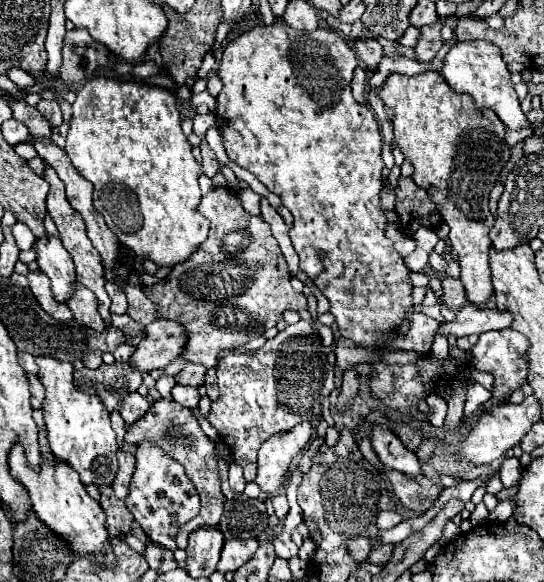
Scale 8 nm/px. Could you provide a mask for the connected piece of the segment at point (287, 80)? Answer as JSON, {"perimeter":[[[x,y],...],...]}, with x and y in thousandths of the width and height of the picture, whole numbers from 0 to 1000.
{"perimeter":[[[511,31],[500,45],[471,45],[467,52],[456,52],[456,72],[441,72],[441,69],[426,69],[419,72],[419,79],[412,82],[408,103],[404,103],[404,117],[401,117],[401,131],[412,144],[408,158],[401,162],[401,186],[397,186],[397,206],[401,206],[401,223],[408,227],[408,241],[412,241],[412,254],[415,265],[426,278],[434,278],[438,285],[460,292],[496,330],[511,333],[522,347],[522,354],[537,364],[540,371],[540,388],[533,395],[533,409],[540,419],[540,430],[551,440],[551,464],[577,485],[577,491],[607,515],[607,536],[618,546],[618,557],[625,564],[625,574],[632,581],[651,584],[658,595],[665,598],[680,598],[680,595],[695,595],[699,591],[699,574],[702,570],[717,570],[724,567],[739,546],[754,550],[754,570],[746,574],[746,581],[732,581],[728,588],[713,591],[710,598],[739,598],[739,601],[765,601],[776,605],[776,612],[783,612],[790,605],[794,595],[794,581],[805,567],[805,553],[783,540],[768,540],[757,533],[757,512],[754,512],[754,498],[757,498],[757,485],[750,478],[750,460],[739,447],[739,440],[724,430],[721,416],[706,405],[706,388],[710,388],[710,368],[699,357],[699,326],[702,326],[702,289],[706,278],[699,275],[699,258],[702,258],[702,230],[699,230],[699,216],[695,206],[688,203],[688,192],[669,182],[658,179],[647,165],[643,155],[643,137],[647,137],[647,124],[658,113],[651,82],[643,79],[643,72],[618,58],[614,52],[599,52],[599,48],[581,48],[577,55],[559,55],[559,52],[544,52],[537,45],[529,45],[518,31]]]}

